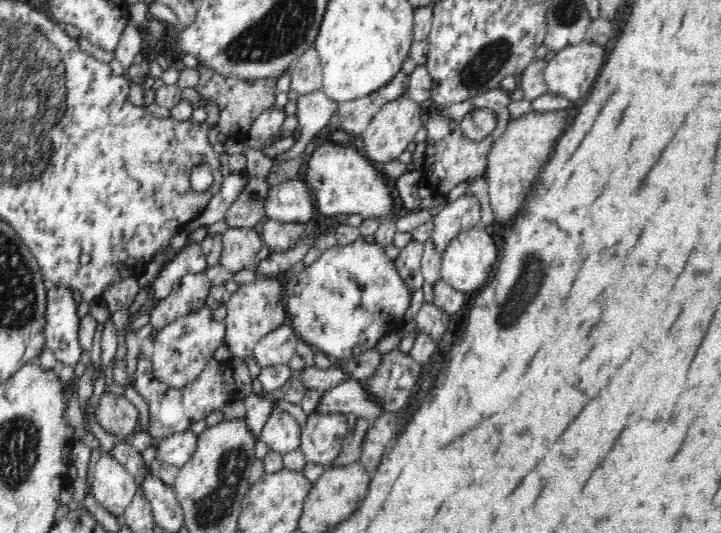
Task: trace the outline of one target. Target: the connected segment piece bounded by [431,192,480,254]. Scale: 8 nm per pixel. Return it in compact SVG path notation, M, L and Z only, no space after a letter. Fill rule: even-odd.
M470 192L459 196L433 217L431 239L434 248L443 254L450 240L470 225L479 225L480 201Z

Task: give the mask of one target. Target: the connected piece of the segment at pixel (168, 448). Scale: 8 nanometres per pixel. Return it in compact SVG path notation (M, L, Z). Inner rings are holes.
M191 429L167 436L158 442L157 456L162 461L180 468L190 460L196 450L197 436Z

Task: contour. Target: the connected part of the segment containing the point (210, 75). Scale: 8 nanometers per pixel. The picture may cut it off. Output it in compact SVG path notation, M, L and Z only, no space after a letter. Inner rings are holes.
M202 65L197 66L200 73L200 81L196 86L196 90L201 94L202 99L210 100L214 104L218 104L220 108L220 119L217 125L220 132L230 138L240 136L239 140L246 141L247 133L252 124L262 115L262 112L275 107L275 96L278 93L276 88L277 79L262 78L260 80L252 80L247 82L240 78L227 78L218 72Z

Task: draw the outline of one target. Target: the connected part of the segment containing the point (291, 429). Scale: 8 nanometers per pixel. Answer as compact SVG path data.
M275 408L258 438L271 450L286 454L301 445L301 427L288 412Z

